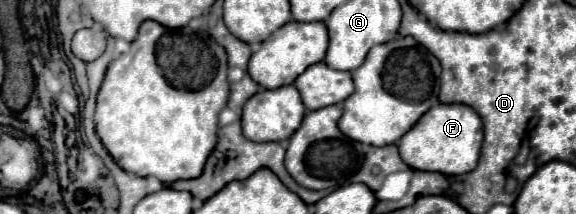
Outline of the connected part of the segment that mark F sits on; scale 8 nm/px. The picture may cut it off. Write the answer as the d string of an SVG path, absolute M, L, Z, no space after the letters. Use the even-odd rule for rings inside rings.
M437 104L425 112L415 126L397 140L403 162L413 170L441 172L449 176L467 174L477 166L483 142L483 124L479 114L465 104Z

